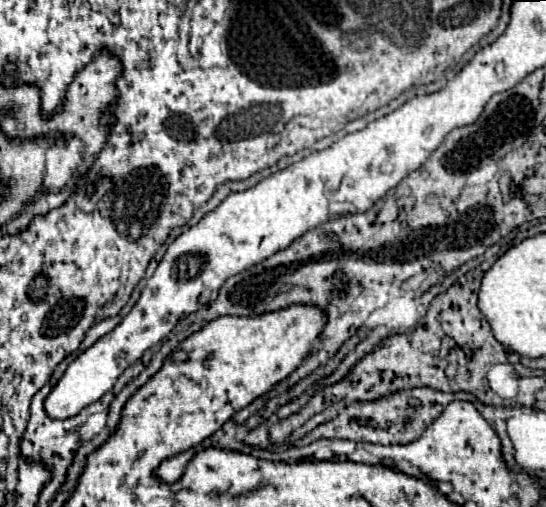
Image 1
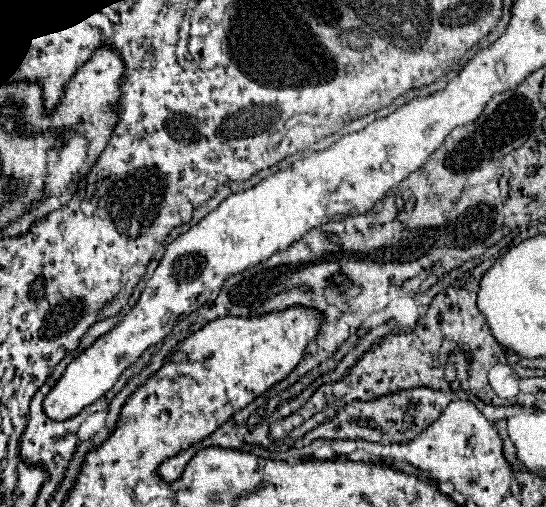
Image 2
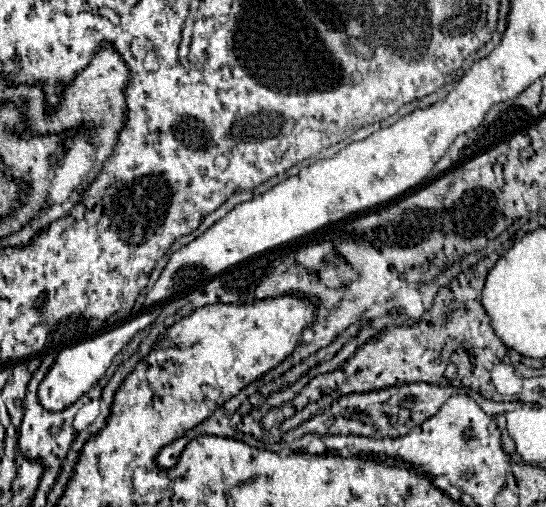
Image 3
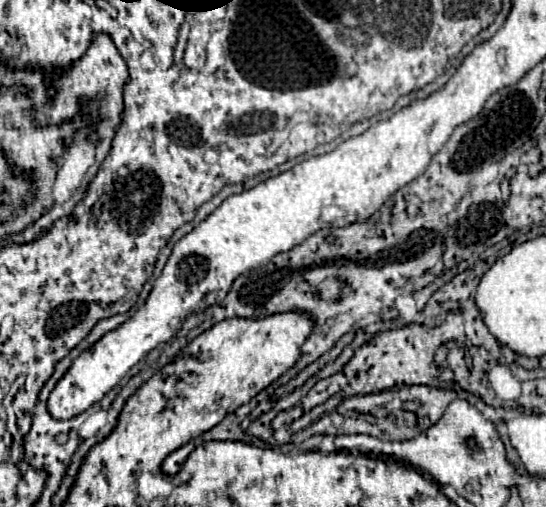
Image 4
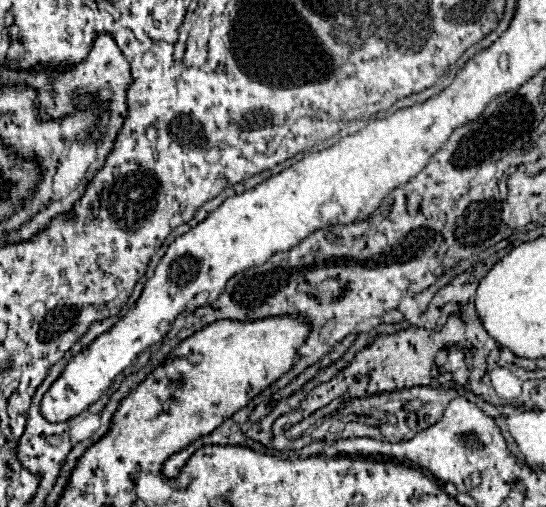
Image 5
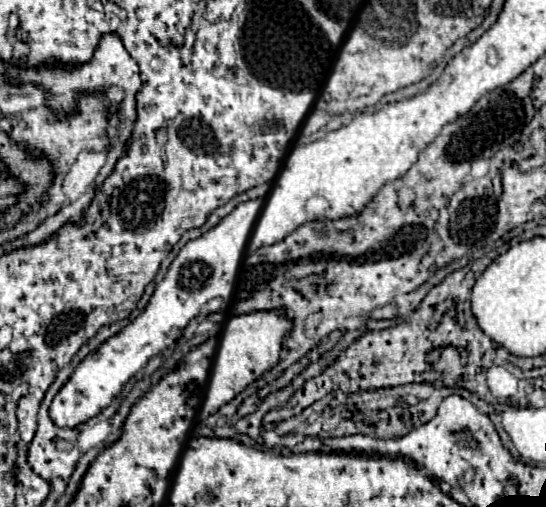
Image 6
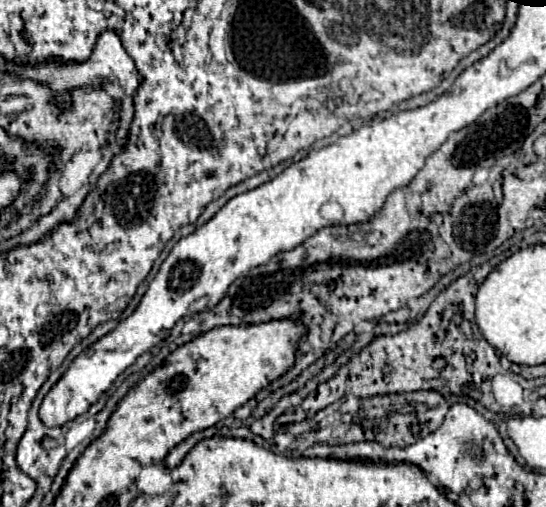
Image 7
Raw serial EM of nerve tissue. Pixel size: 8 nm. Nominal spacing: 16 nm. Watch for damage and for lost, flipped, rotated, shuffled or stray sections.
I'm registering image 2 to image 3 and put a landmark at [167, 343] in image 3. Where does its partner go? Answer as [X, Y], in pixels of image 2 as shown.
[179, 357]

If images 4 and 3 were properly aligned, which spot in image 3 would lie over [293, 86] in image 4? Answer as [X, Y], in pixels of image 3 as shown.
[299, 89]

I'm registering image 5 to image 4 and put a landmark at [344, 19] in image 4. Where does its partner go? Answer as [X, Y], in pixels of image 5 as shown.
[340, 20]

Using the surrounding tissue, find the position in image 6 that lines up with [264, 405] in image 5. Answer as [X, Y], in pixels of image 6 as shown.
[252, 400]

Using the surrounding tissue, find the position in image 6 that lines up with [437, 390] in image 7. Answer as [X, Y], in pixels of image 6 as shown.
[430, 382]

